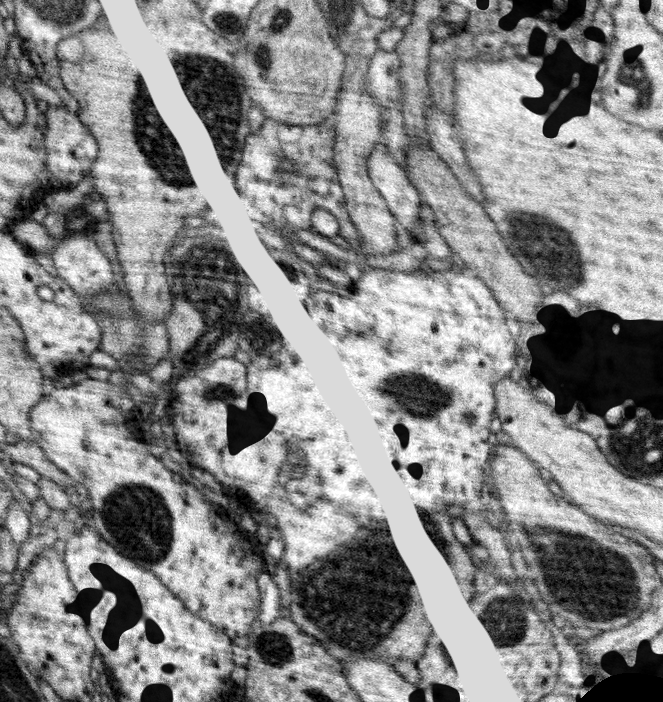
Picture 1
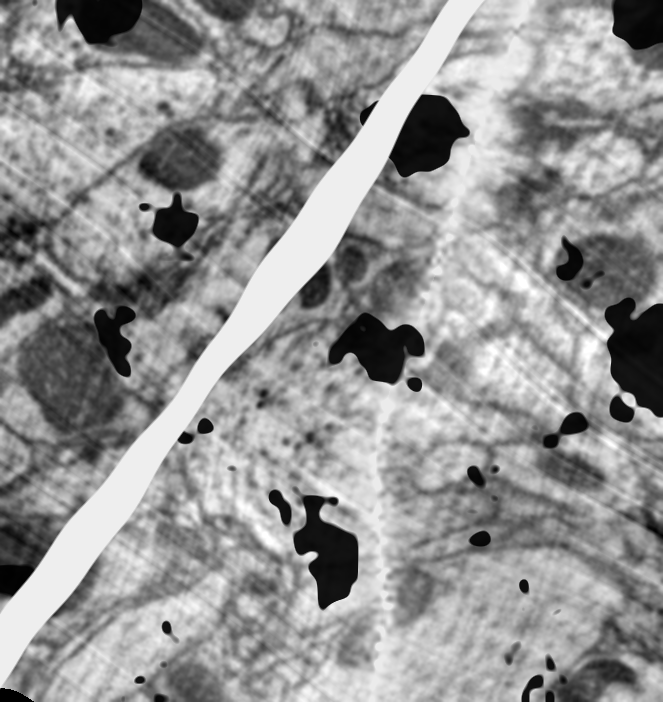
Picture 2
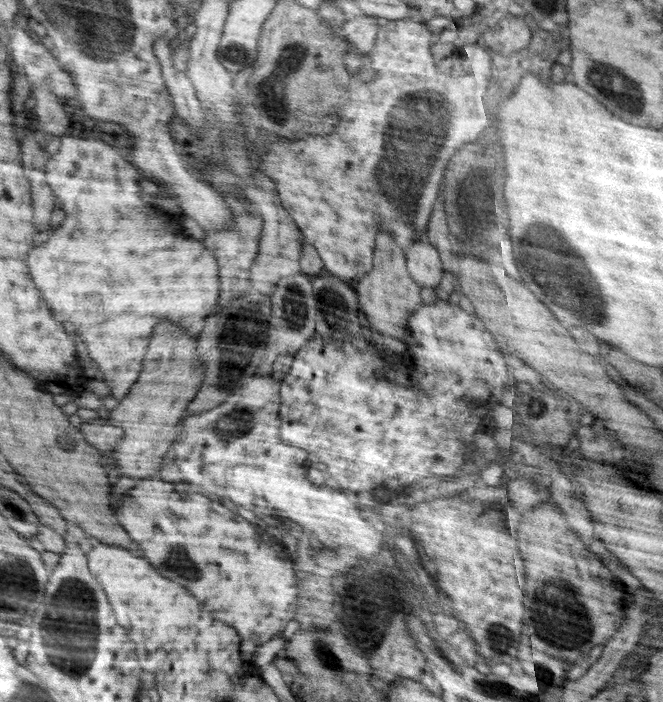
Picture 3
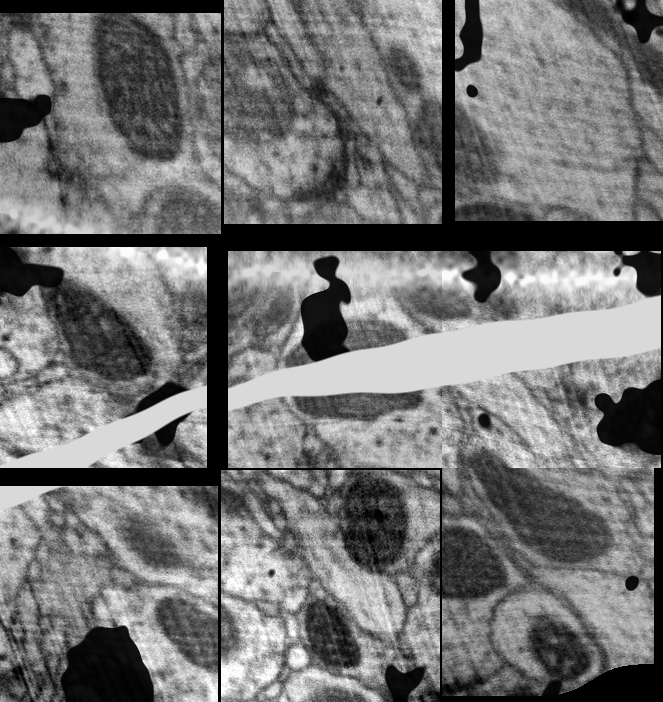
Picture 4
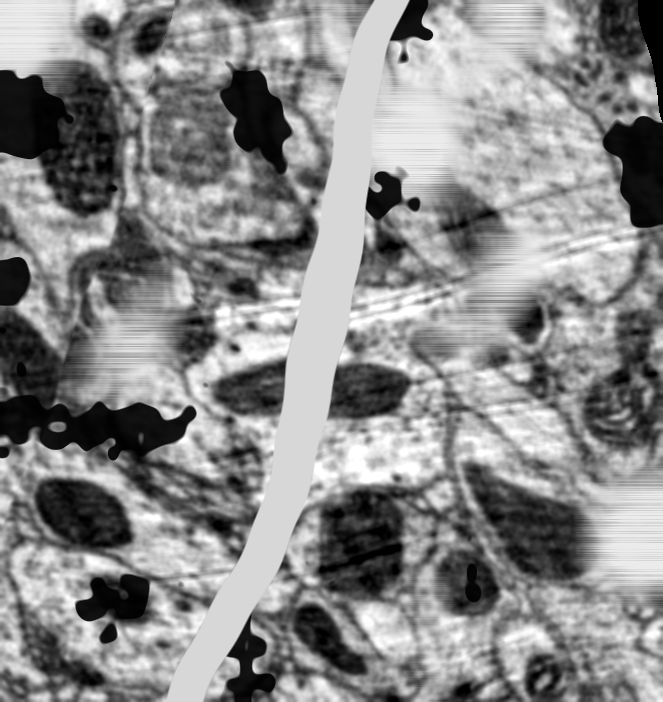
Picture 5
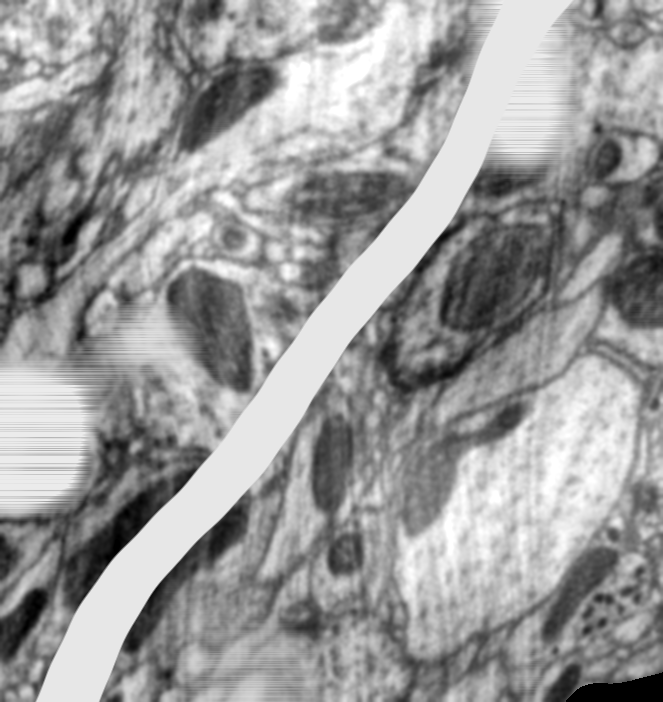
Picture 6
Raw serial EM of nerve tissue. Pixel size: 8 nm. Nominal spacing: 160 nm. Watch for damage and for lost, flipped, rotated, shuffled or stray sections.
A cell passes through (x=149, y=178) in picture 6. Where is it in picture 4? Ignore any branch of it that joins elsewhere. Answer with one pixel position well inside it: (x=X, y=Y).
(x=250, y=430)

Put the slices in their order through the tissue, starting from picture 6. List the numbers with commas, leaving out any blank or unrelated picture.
6, 4, 5, 1, 2, 3

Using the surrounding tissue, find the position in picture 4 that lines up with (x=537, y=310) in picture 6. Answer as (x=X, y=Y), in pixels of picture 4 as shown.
(x=286, y=28)

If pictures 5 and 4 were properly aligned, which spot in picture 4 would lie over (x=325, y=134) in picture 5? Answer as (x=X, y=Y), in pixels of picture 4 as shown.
(x=349, y=72)

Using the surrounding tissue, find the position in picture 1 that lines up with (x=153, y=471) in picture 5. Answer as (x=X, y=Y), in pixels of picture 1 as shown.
(x=197, y=477)

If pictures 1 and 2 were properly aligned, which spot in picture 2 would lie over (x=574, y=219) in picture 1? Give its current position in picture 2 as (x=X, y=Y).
(x=428, y=622)

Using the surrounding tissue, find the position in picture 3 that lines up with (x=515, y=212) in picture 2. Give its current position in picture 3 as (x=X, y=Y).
(x=180, y=232)

